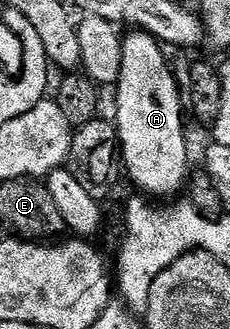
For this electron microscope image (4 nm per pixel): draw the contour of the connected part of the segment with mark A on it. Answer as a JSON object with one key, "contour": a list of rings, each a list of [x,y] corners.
{"contour":[[[134,30],[122,36],[122,65],[120,78],[116,85],[118,91],[118,142],[122,146],[122,163],[125,175],[135,184],[135,189],[141,190],[147,197],[174,196],[185,189],[188,177],[191,175],[190,148],[186,145],[186,124],[182,121],[184,112],[184,96],[178,93],[178,80],[166,61],[163,45],[154,37],[141,30]]]}

